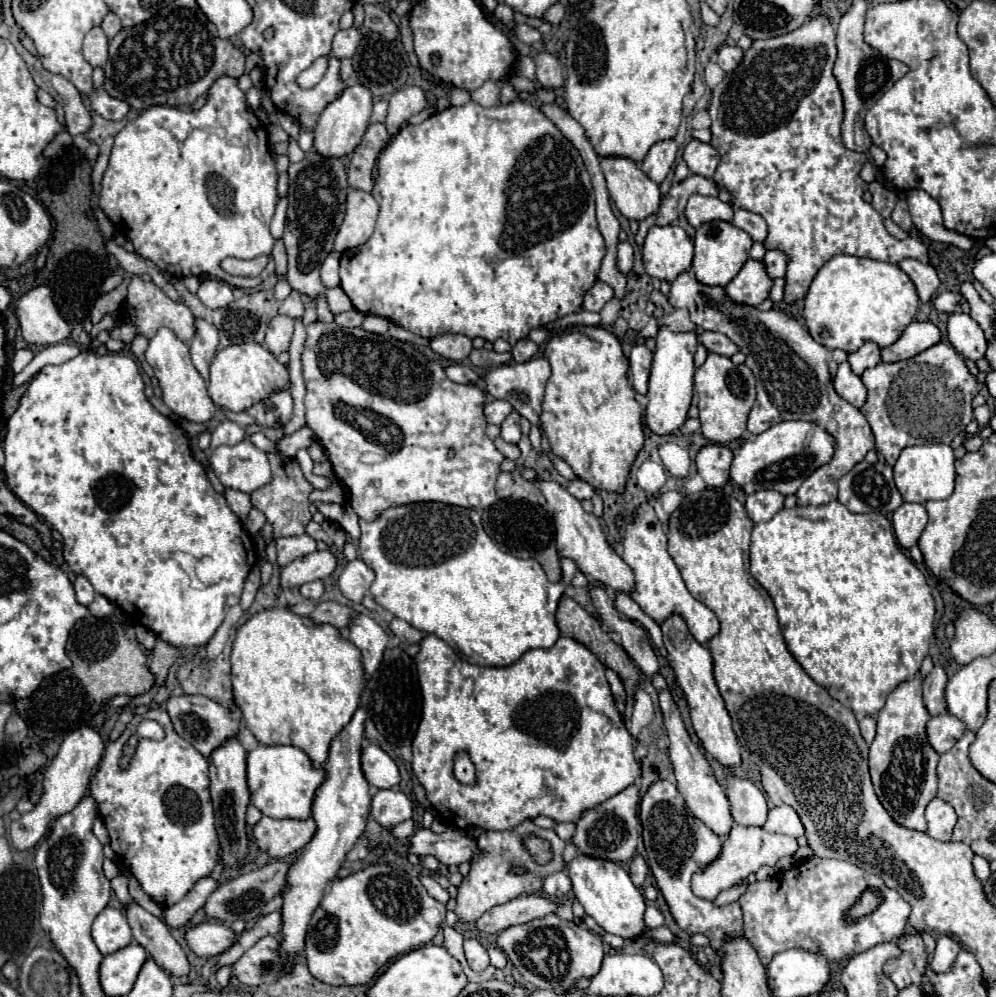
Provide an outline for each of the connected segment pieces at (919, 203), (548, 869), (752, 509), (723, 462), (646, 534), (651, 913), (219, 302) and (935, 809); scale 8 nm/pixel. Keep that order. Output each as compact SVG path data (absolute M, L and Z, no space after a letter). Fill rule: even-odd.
M910 190L906 194L906 202L908 202L908 210L914 226L924 236L928 236L934 242L952 244L960 250L970 250L972 248L972 244L974 244L972 238L944 228L942 212L940 212L938 202L934 198L930 198L924 190Z
M524 820L522 824L518 824L516 828L510 828L510 830L502 830L502 832L482 832L480 838L476 840L478 846L486 852L484 856L476 858L472 862L472 870L470 874L462 880L462 884L458 886L458 896L456 896L456 916L460 922L464 924L474 924L476 922L476 916L482 916L486 910L498 906L498 904L504 904L508 900L514 900L516 896L520 894L532 894L532 892L538 892L542 888L542 878L552 874L552 872L558 872L558 870L564 870L564 862L562 862L562 852L564 852L564 846L566 842L560 840L556 836L554 830L544 830L544 828L538 828L534 826L530 820ZM528 836L538 836L546 842L550 842L550 848L552 848L552 860L548 864L538 864L526 850L524 846L524 838ZM512 864L524 864L530 874L526 876L514 876L510 874L510 866Z
M760 490L760 492L748 494L744 506L746 506L746 512L752 518L752 522L766 522L778 510L784 508L784 496L780 492Z
M708 444L698 452L698 474L710 488L722 488L730 482L728 472L732 468L732 456L734 454L728 450L728 446L720 444Z
M642 504L638 508L638 518L634 522L624 522L624 520L616 520L616 526L620 528L622 532L622 538L624 538L624 552L622 552L622 560L632 568L634 572L634 578L636 578L636 584L634 584L634 590L632 590L632 600L640 604L640 608L652 618L656 620L658 624L662 624L670 614L678 612L692 636L700 642L700 644L708 644L718 632L720 632L720 622L716 618L716 614L704 606L702 602L698 602L686 588L684 580L682 580L682 574L678 570L678 566L674 564L672 556L668 554L666 546L668 546L668 538L666 538L666 532L664 532L664 526L658 522L656 514L654 514L654 508L650 504Z
M652 904L646 908L646 916L644 916L644 922L648 928L654 928L654 924L664 924L664 916L660 914L658 908L654 908Z
M208 278L208 280L202 280L200 288L198 288L198 294L200 302L210 308L210 310L216 310L216 308L226 308L234 298L232 298L232 286L222 282L222 280L214 280L214 278Z
M934 798L926 808L926 820L928 820L928 836L940 842L948 842L952 838L952 830L956 826L958 816L946 800Z

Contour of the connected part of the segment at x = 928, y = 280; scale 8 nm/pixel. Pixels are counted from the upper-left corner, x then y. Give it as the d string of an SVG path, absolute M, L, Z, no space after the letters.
M912 258L900 260L898 266L900 266L900 270L906 272L908 278L914 282L920 300L922 300L922 302L930 302L932 296L936 294L938 286L940 286L940 280L938 280L936 270L934 270L930 264L924 264L924 262L912 260Z

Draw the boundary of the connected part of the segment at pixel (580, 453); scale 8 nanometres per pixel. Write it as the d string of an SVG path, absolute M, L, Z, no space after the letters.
M574 326L548 340L546 356L552 366L552 376L542 400L540 430L548 438L552 452L568 462L574 474L596 490L624 492L630 478L630 466L644 446L644 414L636 400L636 390L628 382L628 358L624 356L618 338L602 326Z

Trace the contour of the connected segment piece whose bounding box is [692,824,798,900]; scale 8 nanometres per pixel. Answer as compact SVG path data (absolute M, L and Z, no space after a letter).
M734 824L732 832L728 834L728 838L722 844L722 852L720 852L718 860L712 862L710 866L706 866L704 872L698 872L698 874L692 876L692 890L700 898L714 900L722 890L730 888L738 880L756 872L760 866L774 866L780 858L794 856L796 850L798 850L798 842L792 836L770 834L770 832L766 832L762 828L756 828L756 826L744 828L744 826Z

